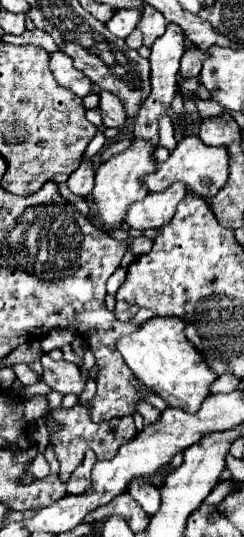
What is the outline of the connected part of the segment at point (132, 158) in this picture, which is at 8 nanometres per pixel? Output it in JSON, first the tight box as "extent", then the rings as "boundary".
{"extent":[91,137,157,227],"boundary":[[[133,137],[129,149],[125,149],[123,153],[107,159],[107,161],[101,163],[101,167],[97,169],[97,173],[95,173],[95,189],[93,189],[91,197],[93,197],[93,203],[97,205],[97,215],[99,215],[99,219],[101,219],[105,225],[109,225],[109,227],[121,225],[127,207],[129,207],[133,201],[143,199],[143,197],[149,193],[149,189],[145,187],[145,183],[141,183],[141,179],[143,179],[145,173],[157,169],[157,161],[155,161],[155,157],[153,157],[153,151],[155,151],[155,149],[157,149],[157,147],[155,147],[153,143],[145,143],[145,139]]]}

